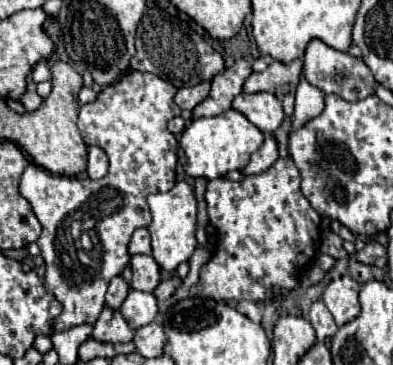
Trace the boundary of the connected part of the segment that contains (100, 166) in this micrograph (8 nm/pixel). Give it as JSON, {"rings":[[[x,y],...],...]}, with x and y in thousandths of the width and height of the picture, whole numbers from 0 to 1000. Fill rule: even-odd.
{"rings":[[[226,395],[226,400],[221,400],[221,416],[226,416],[226,427],[221,427],[221,438],[226,438],[226,449],[221,449],[221,477],[226,477],[226,488],[237,488],[237,493],[262,488],[262,482],[272,477],[272,460],[277,460],[267,411],[262,411],[257,400]]]}

